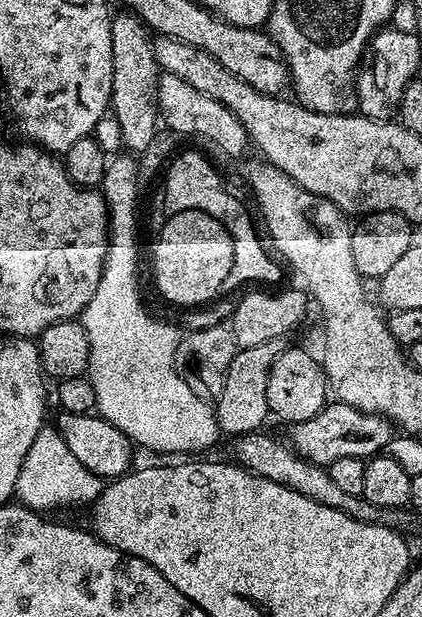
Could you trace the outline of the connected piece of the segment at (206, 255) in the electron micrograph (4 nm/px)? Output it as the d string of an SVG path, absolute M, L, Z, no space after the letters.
M204 208L183 210L165 219L152 246L152 274L156 277L157 292L176 306L200 306L219 299L221 295L216 286L220 286L220 278L228 274L228 262L232 262L228 234L212 222L212 216Z

